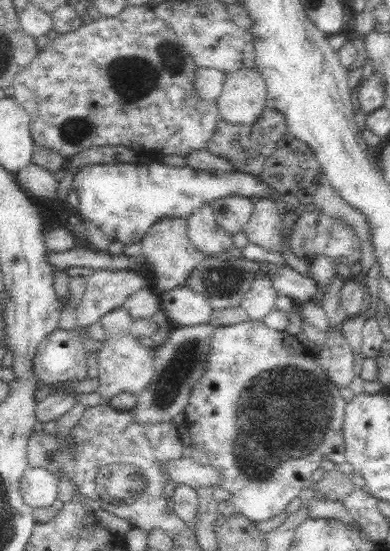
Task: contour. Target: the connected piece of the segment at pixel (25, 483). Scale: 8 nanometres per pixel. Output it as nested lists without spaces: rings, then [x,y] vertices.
[[[28,466],[20,481],[21,495],[25,504],[33,509],[50,508],[57,499],[57,480],[57,476],[45,468]]]

